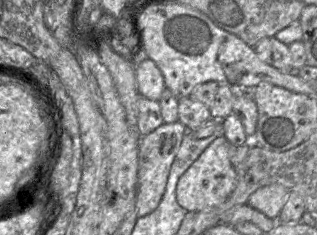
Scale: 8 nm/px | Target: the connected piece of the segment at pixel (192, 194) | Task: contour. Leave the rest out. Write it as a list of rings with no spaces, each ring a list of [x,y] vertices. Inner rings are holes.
[[[224,135],[217,137],[191,164],[179,178],[176,186],[176,199],[178,204],[188,212],[198,212],[222,204],[233,192],[237,184],[235,167],[229,159],[229,141]]]

